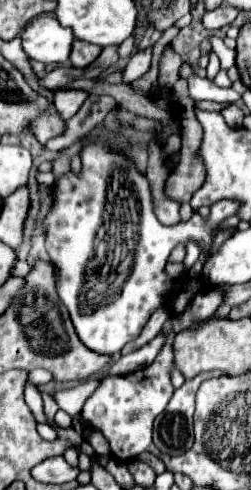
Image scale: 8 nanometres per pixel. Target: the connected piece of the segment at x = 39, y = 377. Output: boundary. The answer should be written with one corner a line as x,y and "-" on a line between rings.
38,368
38,370
32,370
32,372
30,372
30,376
28,376
26,384
31,383
35,386
40,386
48,384
48,382
52,382
52,380
54,380
54,378
52,378
52,372

